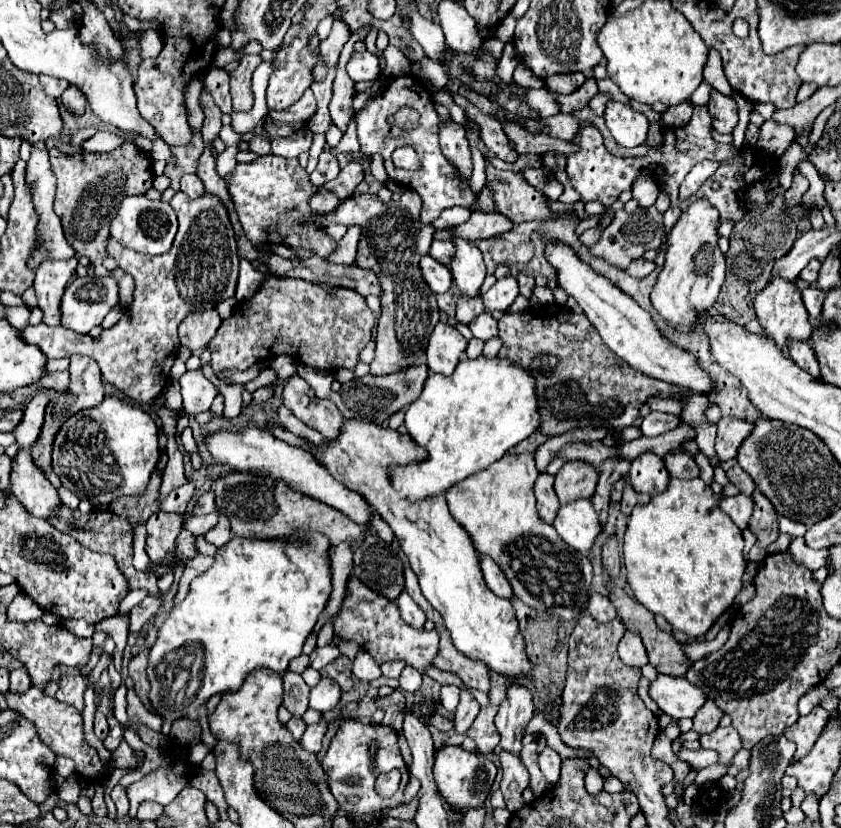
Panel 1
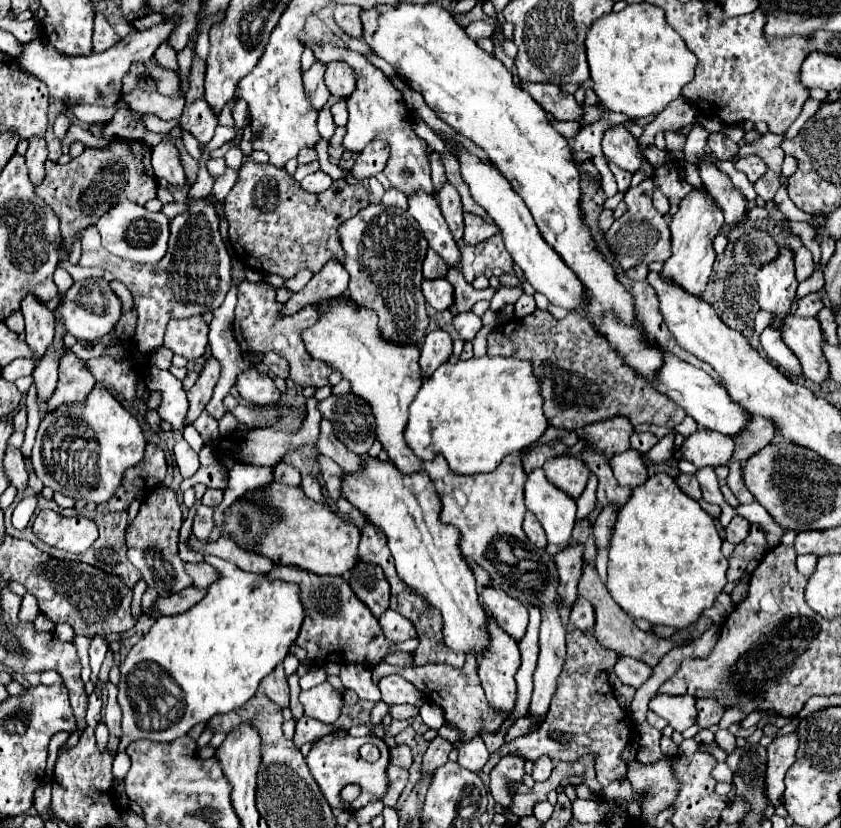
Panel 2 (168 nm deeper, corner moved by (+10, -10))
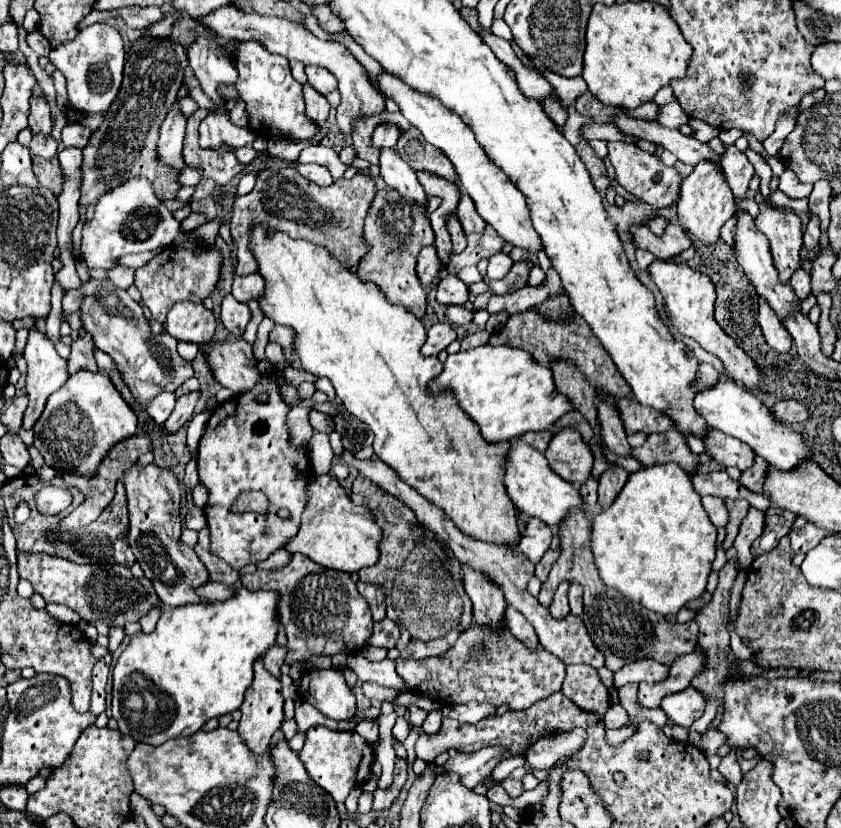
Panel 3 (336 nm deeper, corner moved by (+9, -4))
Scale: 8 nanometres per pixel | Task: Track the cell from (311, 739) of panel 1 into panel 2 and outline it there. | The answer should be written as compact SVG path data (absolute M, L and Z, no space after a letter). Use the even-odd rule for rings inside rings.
M303 714L299 720L297 720L297 730L295 730L295 738L293 742L297 746L305 744L305 742L315 742L319 740L321 736L327 736L327 732L335 732L337 726L335 724L321 724L319 720L315 718L309 718L307 714Z

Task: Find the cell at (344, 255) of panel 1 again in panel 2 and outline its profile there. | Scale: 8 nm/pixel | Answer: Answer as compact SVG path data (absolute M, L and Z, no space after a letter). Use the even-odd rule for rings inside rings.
M304 269L299 272L299 274L295 274L293 278L289 278L289 280L285 280L285 284L283 284L283 288L287 288L287 290L291 290L291 292L299 292L309 280L311 280L311 276L313 273L310 270Z

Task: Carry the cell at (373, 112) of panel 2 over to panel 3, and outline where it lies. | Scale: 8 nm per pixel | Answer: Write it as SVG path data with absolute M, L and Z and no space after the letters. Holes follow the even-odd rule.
M232 4L214 10L206 18L202 18L200 22L206 24L214 34L218 34L222 38L230 38L230 40L238 38L240 42L258 40L270 52L282 54L288 60L300 60L304 64L316 64L316 66L322 66L326 70L330 70L338 78L338 92L342 96L342 104L336 110L336 124L338 124L340 132L344 136L352 136L356 120L386 112L386 98L382 98L378 88L370 82L366 68L350 54L350 50L344 44L336 42L336 40L316 38L300 22L290 22L286 18L270 18L270 16L260 16L260 14L246 14L246 12L238 10Z

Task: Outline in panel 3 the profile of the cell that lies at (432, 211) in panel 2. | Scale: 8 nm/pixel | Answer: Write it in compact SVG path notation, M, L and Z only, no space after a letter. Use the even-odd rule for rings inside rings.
M394 148L380 150L380 174L390 188L398 190L406 198L412 198L424 210L428 208L428 196L422 190L422 184L418 182L416 172L398 156Z

